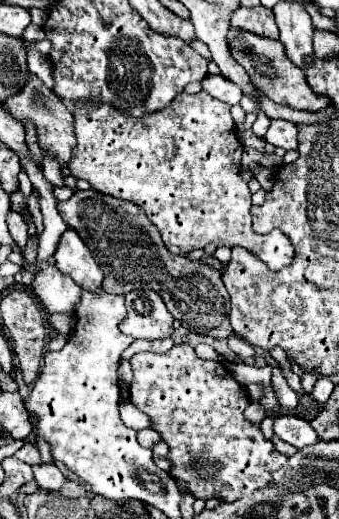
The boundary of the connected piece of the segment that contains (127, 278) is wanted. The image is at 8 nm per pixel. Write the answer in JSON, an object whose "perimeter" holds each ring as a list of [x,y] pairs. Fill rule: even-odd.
{"perimeter":[[[87,189],[87,191],[75,191],[73,197],[65,203],[57,205],[63,221],[73,227],[79,237],[85,241],[85,245],[89,247],[89,251],[93,253],[93,259],[97,261],[99,269],[103,271],[103,289],[107,293],[119,293],[125,295],[131,289],[143,289],[149,287],[153,291],[157,291],[165,303],[167,309],[171,311],[171,315],[181,321],[181,325],[193,333],[201,333],[201,335],[209,335],[215,339],[227,339],[233,331],[231,331],[231,323],[227,319],[229,315],[229,295],[227,289],[221,281],[221,271],[203,263],[201,259],[191,261],[187,255],[171,255],[167,251],[167,247],[161,241],[159,229],[147,219],[147,215],[143,215],[143,209],[131,201],[123,201],[111,195],[103,195],[97,193],[95,189]]]}

